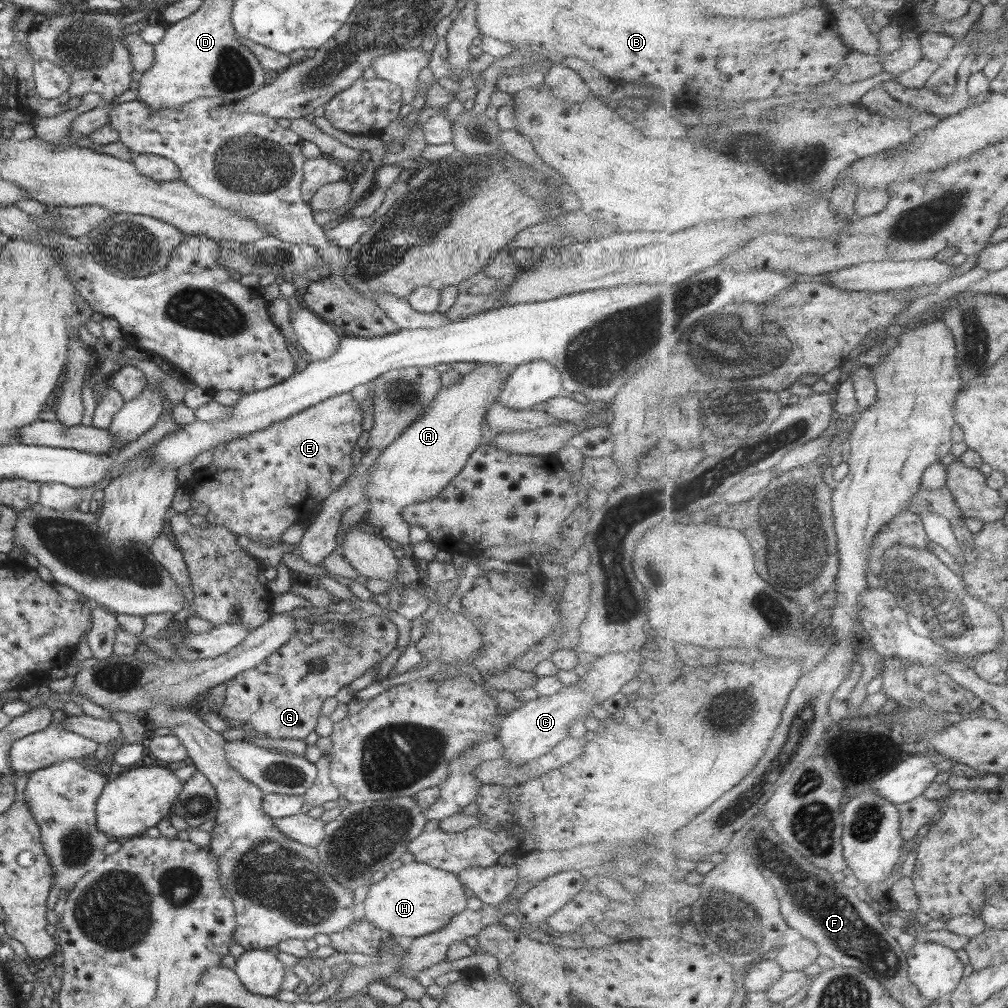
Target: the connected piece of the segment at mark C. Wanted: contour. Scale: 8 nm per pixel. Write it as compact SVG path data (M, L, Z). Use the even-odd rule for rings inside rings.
M563 686L553 695L524 701L520 707L500 717L499 732L495 738L501 744L502 758L506 758L508 764L519 766L543 756L568 736L571 723L581 715L590 714L594 706L592 697L577 686Z

